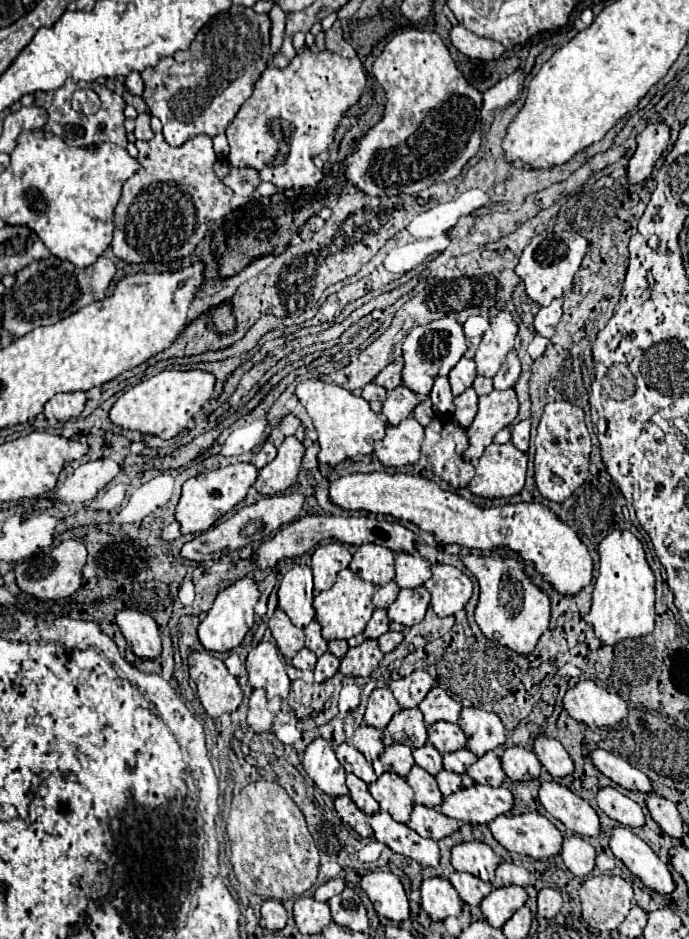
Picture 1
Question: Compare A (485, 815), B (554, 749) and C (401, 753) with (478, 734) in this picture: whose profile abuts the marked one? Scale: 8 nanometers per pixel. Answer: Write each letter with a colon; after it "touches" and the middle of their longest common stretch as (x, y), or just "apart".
A: apart
B: apart
C: apart

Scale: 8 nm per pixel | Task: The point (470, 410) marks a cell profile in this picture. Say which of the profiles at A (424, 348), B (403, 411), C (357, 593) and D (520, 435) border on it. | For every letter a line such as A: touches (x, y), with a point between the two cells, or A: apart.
A: apart
B: apart
C: apart
D: apart

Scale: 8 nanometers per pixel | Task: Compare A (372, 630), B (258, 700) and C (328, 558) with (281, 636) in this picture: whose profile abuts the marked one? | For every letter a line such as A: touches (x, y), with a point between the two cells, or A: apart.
A: apart
B: apart
C: apart

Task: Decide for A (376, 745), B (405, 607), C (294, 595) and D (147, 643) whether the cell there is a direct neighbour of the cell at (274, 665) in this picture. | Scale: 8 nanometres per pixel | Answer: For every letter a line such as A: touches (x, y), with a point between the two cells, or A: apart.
A: apart
B: apart
C: apart
D: apart

